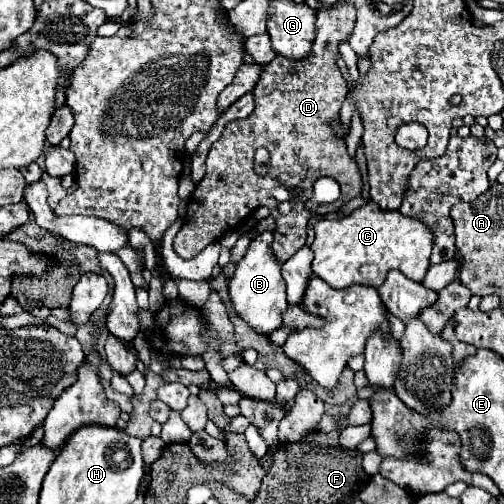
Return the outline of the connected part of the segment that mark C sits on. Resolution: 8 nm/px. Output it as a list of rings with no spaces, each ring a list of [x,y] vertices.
[[[367,202],[365,206],[357,208],[353,214],[337,220],[319,220],[315,224],[315,240],[311,244],[311,250],[315,254],[313,258],[313,274],[325,280],[331,288],[347,288],[353,284],[367,284],[367,286],[381,286],[389,270],[399,270],[407,278],[421,282],[427,268],[429,268],[429,256],[433,248],[433,234],[431,230],[423,224],[417,222],[415,218],[407,218],[401,212],[383,212],[375,202]]]

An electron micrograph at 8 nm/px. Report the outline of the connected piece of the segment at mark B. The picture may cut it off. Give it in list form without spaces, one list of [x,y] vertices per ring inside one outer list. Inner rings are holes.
[[[265,230],[261,232],[237,264],[237,272],[233,280],[229,282],[229,296],[237,310],[237,314],[259,334],[269,334],[281,326],[281,312],[287,308],[287,292],[285,292],[285,280],[281,276],[281,262],[271,254],[271,242],[273,232]]]

